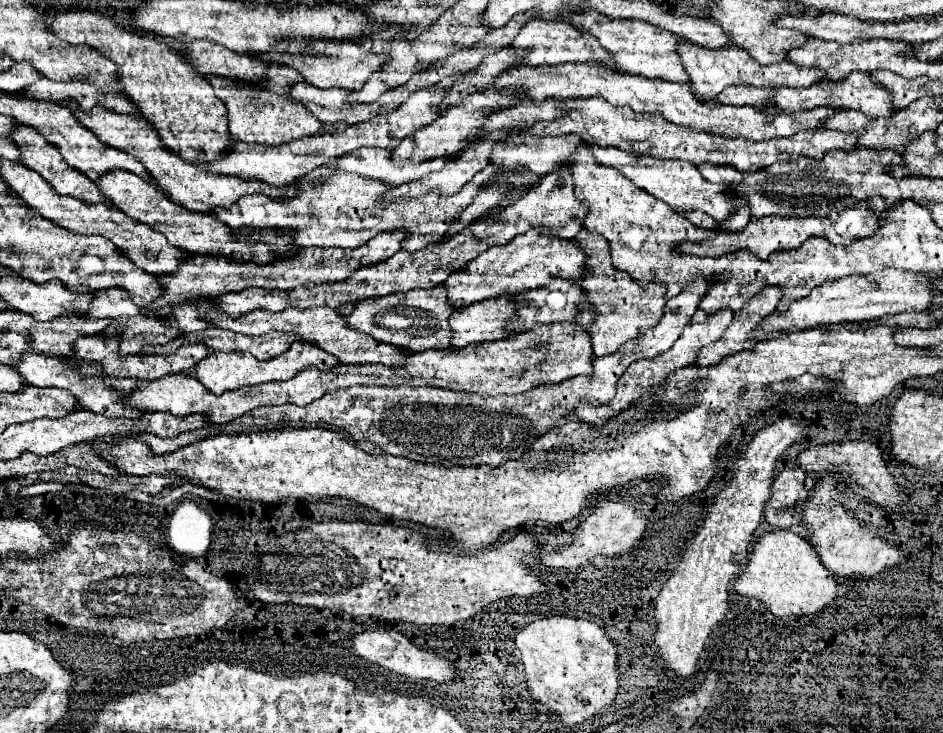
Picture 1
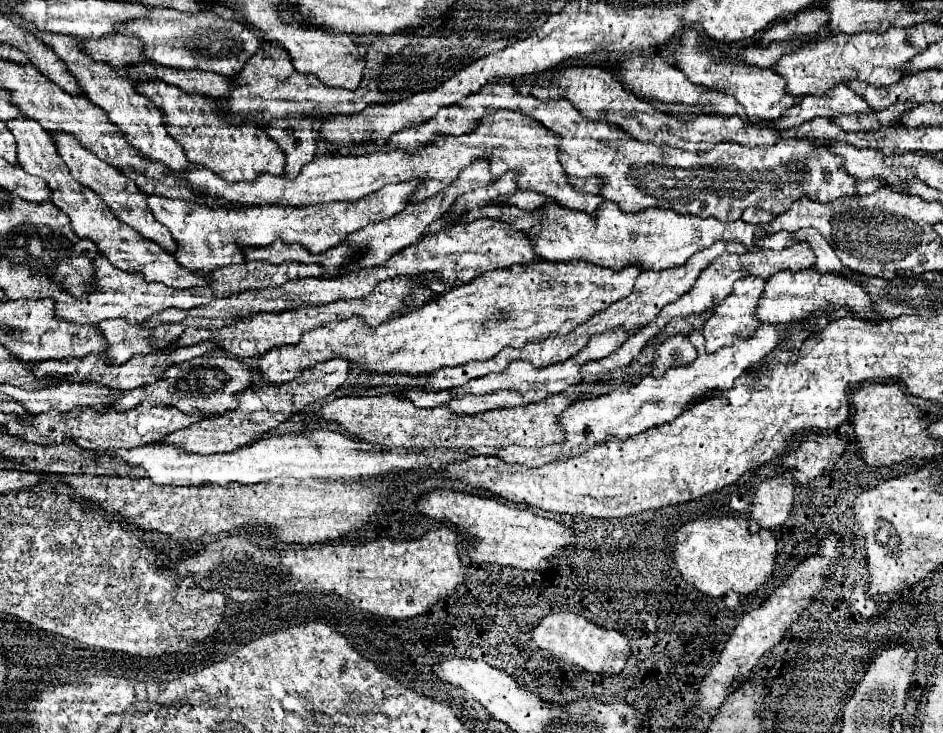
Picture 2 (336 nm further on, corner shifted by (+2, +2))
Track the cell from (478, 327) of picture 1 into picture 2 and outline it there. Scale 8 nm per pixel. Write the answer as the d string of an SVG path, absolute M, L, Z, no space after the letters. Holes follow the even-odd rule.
M536 262L528 266L512 266L508 270L486 272L484 276L478 276L478 280L444 292L436 300L426 302L422 308L400 314L398 318L380 324L378 328L368 326L360 316L352 316L350 320L340 320L338 324L324 324L322 328L304 332L302 342L284 344L282 348L272 348L272 352L266 352L266 356L260 356L256 374L272 384L282 384L294 380L302 368L310 368L316 362L344 358L350 362L350 366L358 366L368 372L396 372L418 376L442 366L460 366L470 360L490 360L506 346L522 348L530 340L536 342L548 336L572 332L578 324L586 322L590 316L604 310L608 304L626 298L632 292L638 274L638 266L610 272L608 268L584 262Z

